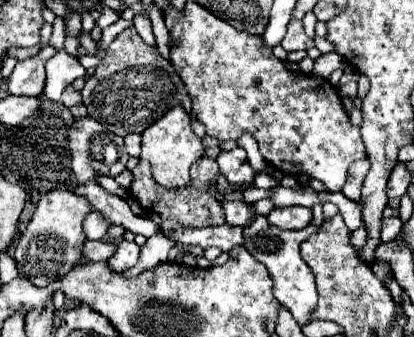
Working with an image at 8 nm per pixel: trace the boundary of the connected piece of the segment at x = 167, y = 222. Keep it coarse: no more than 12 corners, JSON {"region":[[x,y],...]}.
{"region":[[202,158],[202,178],[166,190],[138,160],[130,196],[162,218],[162,234],[222,226],[222,202],[206,190],[218,164]]}

